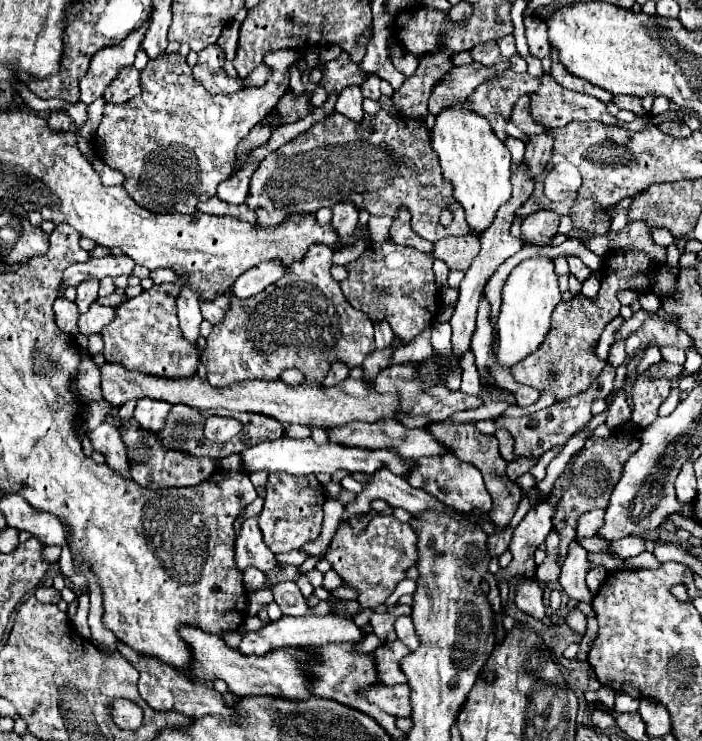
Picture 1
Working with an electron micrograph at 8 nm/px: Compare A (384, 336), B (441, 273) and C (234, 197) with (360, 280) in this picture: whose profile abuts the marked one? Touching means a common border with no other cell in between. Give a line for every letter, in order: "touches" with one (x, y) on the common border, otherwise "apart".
A: touches (388, 323)
B: touches (434, 275)
C: apart

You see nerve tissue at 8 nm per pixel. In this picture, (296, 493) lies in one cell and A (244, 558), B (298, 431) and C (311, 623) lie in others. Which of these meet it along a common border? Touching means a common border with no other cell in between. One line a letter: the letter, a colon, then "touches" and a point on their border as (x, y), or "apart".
A: touches (262, 537)
B: apart
C: apart

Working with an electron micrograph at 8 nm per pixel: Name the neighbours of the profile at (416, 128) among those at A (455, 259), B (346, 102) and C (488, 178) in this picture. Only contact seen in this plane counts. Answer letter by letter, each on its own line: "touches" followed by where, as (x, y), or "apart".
A: touches (452, 236)
B: touches (350, 117)
C: touches (449, 183)

